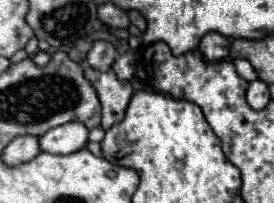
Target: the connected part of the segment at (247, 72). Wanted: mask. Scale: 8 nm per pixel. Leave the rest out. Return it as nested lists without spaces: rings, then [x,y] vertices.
[[[234,60],[234,66],[236,66],[236,72],[244,78],[244,80],[248,80],[248,82],[252,82],[252,80],[256,80],[258,76],[256,76],[256,70],[250,66],[250,62],[246,62],[246,60]]]

